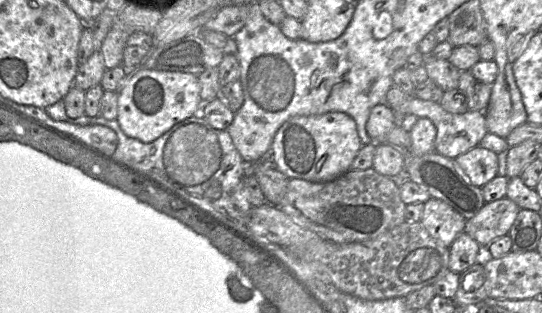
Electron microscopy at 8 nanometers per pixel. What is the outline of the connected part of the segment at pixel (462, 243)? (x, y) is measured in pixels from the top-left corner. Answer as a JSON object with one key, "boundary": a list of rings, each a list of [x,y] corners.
{"boundary":[[[460,233],[449,247],[449,270],[460,274],[479,261],[485,246],[480,246],[468,233]]]}

